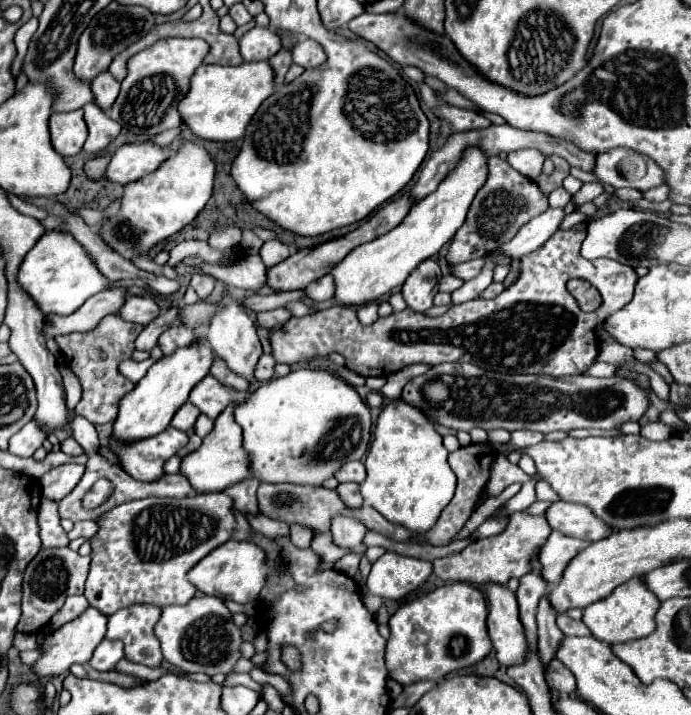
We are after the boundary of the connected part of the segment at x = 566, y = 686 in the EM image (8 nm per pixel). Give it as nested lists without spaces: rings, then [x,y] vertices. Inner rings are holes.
[[[559,659],[551,661],[551,665],[549,665],[545,677],[549,679],[547,683],[549,683],[551,687],[555,687],[561,697],[567,697],[567,695],[571,695],[571,693],[577,689],[577,681],[573,679],[573,673],[571,673]]]

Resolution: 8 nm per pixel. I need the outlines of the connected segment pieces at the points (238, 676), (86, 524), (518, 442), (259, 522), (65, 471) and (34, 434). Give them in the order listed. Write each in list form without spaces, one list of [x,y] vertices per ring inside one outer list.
[[[233,673],[233,675],[229,675],[229,677],[225,679],[223,687],[227,687],[227,685],[229,685],[229,687],[233,687],[233,685],[245,685],[245,687],[251,687],[251,689],[255,689],[257,693],[261,693],[261,685],[255,683],[249,673]]]
[[[80,521],[74,524],[67,536],[70,541],[79,537],[90,539],[98,531],[98,528],[95,521]]]
[[[513,431],[511,433],[511,443],[517,447],[517,449],[525,449],[525,447],[531,447],[539,441],[543,441],[545,435],[541,435],[539,431]]]
[[[257,515],[257,517],[251,517],[249,519],[253,531],[265,535],[267,539],[279,539],[279,537],[287,537],[289,535],[289,525],[287,523],[279,523],[279,521],[271,521],[263,515]]]
[[[65,463],[65,465],[59,465],[51,471],[47,471],[39,479],[43,497],[53,499],[53,501],[61,501],[81,481],[83,471],[85,471],[85,465],[79,465],[79,463]]]
[[[33,419],[19,433],[15,433],[11,437],[9,453],[19,455],[19,457],[31,457],[35,453],[35,449],[41,447],[47,437],[49,435],[45,435],[45,431],[41,431],[41,423],[37,423],[37,419]]]

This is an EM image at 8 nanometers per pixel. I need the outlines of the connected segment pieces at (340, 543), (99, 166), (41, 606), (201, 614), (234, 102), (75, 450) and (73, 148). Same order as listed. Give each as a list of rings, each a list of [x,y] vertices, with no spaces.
[[[337,515],[331,525],[333,543],[337,547],[349,549],[351,553],[357,553],[357,555],[365,555],[365,551],[367,551],[367,545],[363,543],[365,531],[367,529],[359,521],[349,519],[349,517],[341,517],[341,515]]]
[[[101,155],[101,157],[95,157],[95,159],[91,159],[91,161],[87,161],[85,163],[85,171],[87,173],[91,173],[91,177],[101,177],[103,173],[105,173],[105,167],[107,167],[107,161],[109,161],[109,157],[105,157],[105,155]]]
[[[69,547],[39,551],[37,557],[25,569],[23,601],[21,601],[23,615],[17,625],[17,631],[39,633],[51,621],[55,611],[65,603],[69,595],[83,595],[87,571],[89,571],[89,557],[81,557],[77,551],[71,551]]]
[[[193,597],[187,605],[167,605],[163,607],[161,619],[155,625],[155,635],[161,641],[163,657],[187,673],[207,673],[209,677],[221,673],[229,675],[235,663],[243,657],[241,643],[243,633],[233,623],[231,611],[221,597]]]
[[[267,61],[241,63],[237,67],[201,65],[191,79],[189,93],[177,105],[193,135],[205,141],[237,141],[259,105],[273,93],[273,69]]]
[[[69,437],[69,439],[61,441],[61,451],[63,451],[63,453],[67,453],[67,455],[71,455],[71,457],[77,457],[77,455],[81,455],[81,453],[83,453],[81,445],[79,445],[73,437]]]
[[[83,109],[69,113],[51,113],[49,129],[51,129],[51,143],[59,155],[63,157],[77,155],[87,139]]]

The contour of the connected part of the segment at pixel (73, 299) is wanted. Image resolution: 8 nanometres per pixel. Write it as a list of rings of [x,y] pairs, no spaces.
[[[61,231],[45,233],[25,255],[17,271],[19,287],[35,301],[43,315],[69,315],[77,311],[89,297],[107,289],[107,279],[97,271],[85,249]]]

